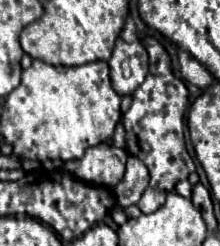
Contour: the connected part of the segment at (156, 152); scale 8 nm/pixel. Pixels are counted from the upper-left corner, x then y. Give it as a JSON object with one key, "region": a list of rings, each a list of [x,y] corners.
{"region":[[[146,39],[146,51],[150,57],[150,67],[146,81],[134,91],[132,105],[124,113],[124,129],[126,129],[126,149],[130,155],[136,155],[150,171],[148,189],[142,193],[138,207],[142,213],[152,213],[164,205],[164,199],[174,185],[196,169],[184,147],[184,115],[188,109],[188,89],[186,85],[174,77],[170,69],[170,57],[164,47],[154,39]]]}

